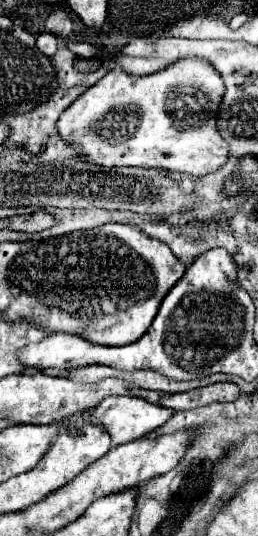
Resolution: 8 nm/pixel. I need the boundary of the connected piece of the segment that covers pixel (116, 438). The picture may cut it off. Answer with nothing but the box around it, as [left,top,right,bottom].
[82,396,172,448]

